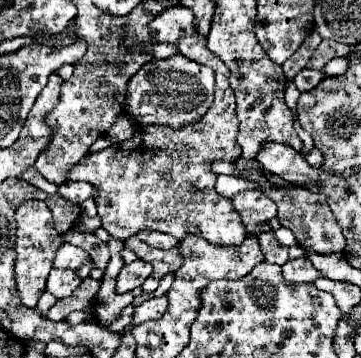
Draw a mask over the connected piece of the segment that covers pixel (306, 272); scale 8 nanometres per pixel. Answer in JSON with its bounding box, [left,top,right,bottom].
[282,256,319,284]

